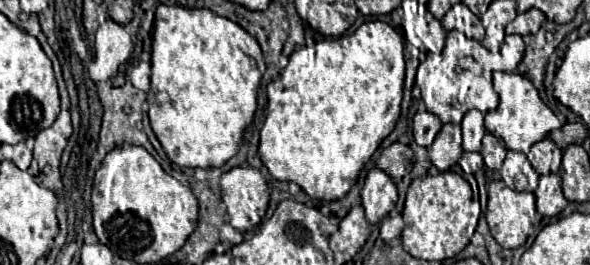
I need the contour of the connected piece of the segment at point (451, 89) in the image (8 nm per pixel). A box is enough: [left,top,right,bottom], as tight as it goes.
[415,30,524,124]

